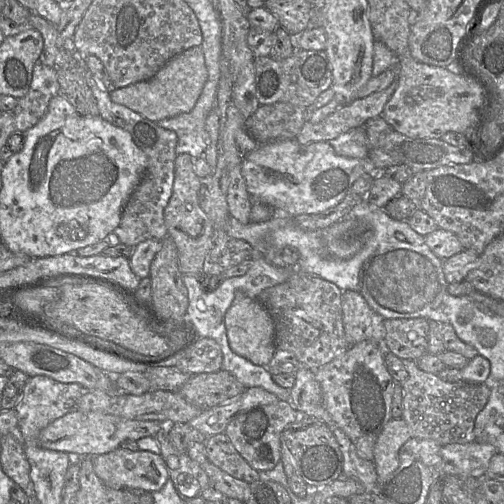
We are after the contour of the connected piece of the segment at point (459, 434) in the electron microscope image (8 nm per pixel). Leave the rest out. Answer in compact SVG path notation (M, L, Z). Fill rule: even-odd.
M403 360L403 365L407 371L407 378L401 384L401 418L407 424L411 437L433 440L441 446L475 441L475 418L487 403L490 388L484 383L464 380L446 382L435 374L420 370L415 360Z

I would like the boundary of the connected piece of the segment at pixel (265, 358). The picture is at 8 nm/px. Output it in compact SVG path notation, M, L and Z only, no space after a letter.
M237 291L224 315L224 324L231 350L255 365L266 367L275 351L275 327L267 310L257 298Z

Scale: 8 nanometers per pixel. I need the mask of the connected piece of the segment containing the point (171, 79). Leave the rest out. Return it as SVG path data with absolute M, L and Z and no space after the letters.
M200 45L174 56L149 80L114 89L110 92L110 98L113 102L124 105L151 121L158 122L190 112L196 105L207 79L208 72Z

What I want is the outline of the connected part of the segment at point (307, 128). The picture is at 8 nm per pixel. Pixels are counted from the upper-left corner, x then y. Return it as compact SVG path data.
M397 80L383 90L341 105L319 123L305 122L296 136L297 142L301 145L319 141L329 142L342 133L364 126L370 118L381 115L385 104L396 88L396 83Z

